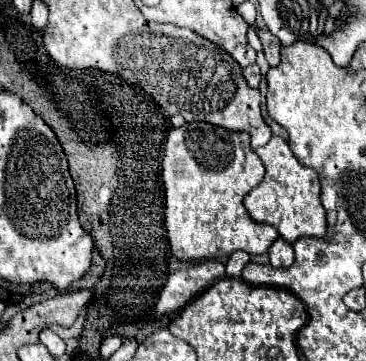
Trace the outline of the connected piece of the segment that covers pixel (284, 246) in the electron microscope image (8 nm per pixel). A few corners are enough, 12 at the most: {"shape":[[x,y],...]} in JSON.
{"shape":[[283,238],[269,248],[273,268],[293,264],[293,248]]}

